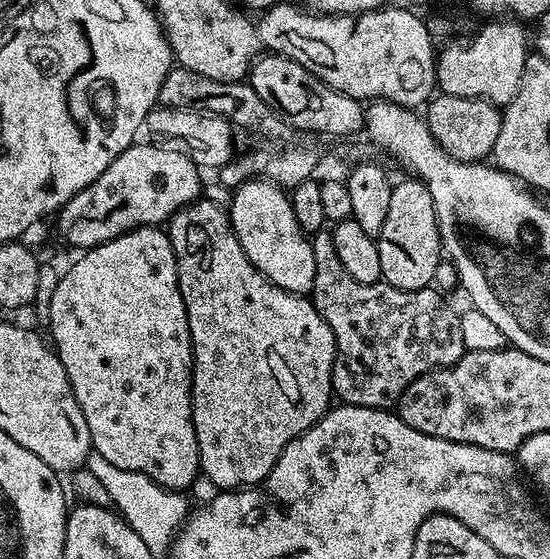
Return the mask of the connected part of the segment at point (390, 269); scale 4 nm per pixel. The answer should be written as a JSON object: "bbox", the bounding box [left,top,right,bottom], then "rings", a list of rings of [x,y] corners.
{"bbox":[378,178,441,292],"rings":[[[418,178],[403,180],[394,185],[389,198],[389,214],[378,234],[381,254],[381,274],[386,283],[406,292],[416,292],[434,281],[441,259],[439,223],[435,217],[433,198],[426,184]]]}

